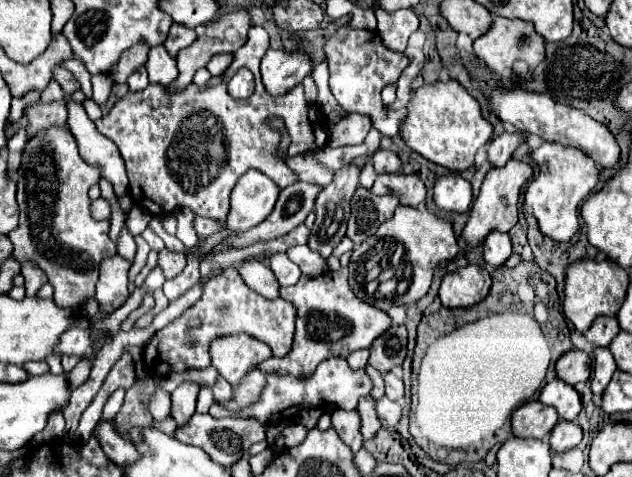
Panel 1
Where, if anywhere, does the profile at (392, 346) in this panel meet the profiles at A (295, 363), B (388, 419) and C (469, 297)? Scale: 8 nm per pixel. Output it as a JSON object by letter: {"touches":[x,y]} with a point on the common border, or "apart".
{"A":{"touches":[379,335]},"B":"apart","C":"apart"}

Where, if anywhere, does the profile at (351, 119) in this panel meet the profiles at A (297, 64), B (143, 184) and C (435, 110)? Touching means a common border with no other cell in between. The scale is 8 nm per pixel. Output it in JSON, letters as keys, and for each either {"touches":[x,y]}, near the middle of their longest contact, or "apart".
{"A":"apart","B":{"touches":[327,137]},"C":"apart"}

